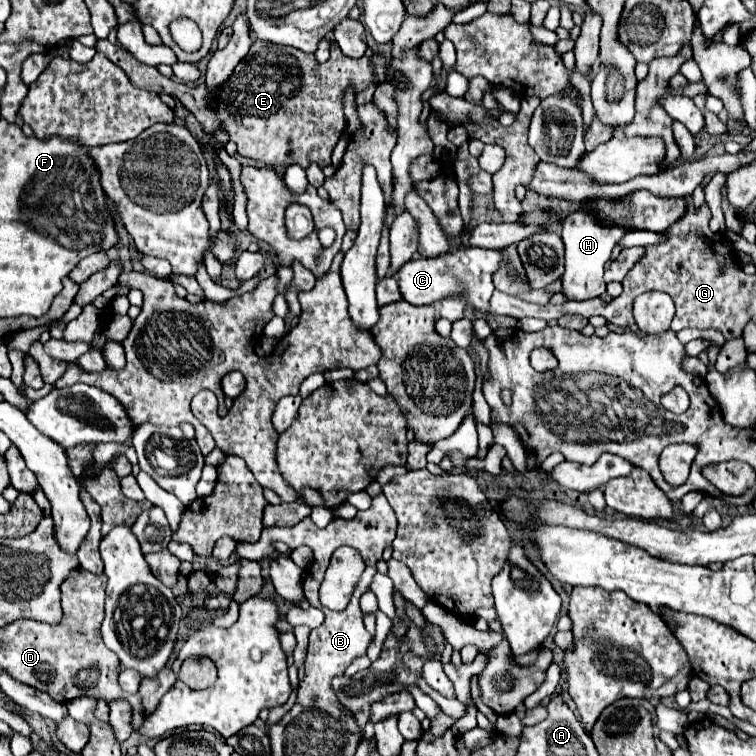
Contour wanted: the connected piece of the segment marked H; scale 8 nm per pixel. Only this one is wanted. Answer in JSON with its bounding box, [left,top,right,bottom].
[562,208,628,300]

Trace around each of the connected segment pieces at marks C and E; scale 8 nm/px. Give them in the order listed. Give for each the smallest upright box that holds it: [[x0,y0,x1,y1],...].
[[398,248,502,312],[218,42,386,168]]

